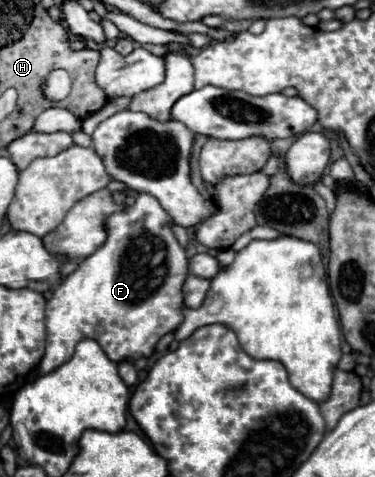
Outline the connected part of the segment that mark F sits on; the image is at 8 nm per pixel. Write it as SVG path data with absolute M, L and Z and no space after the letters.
M138 194L136 204L128 206L122 212L116 212L108 218L108 240L106 244L80 262L78 270L64 278L64 282L54 290L52 300L46 304L46 330L48 344L40 360L38 374L50 374L74 354L74 348L80 340L96 340L106 356L116 362L136 362L140 358L150 358L158 340L176 330L182 322L182 284L188 276L188 260L184 248L178 244L170 230L170 216L160 206L160 202L150 194Z

